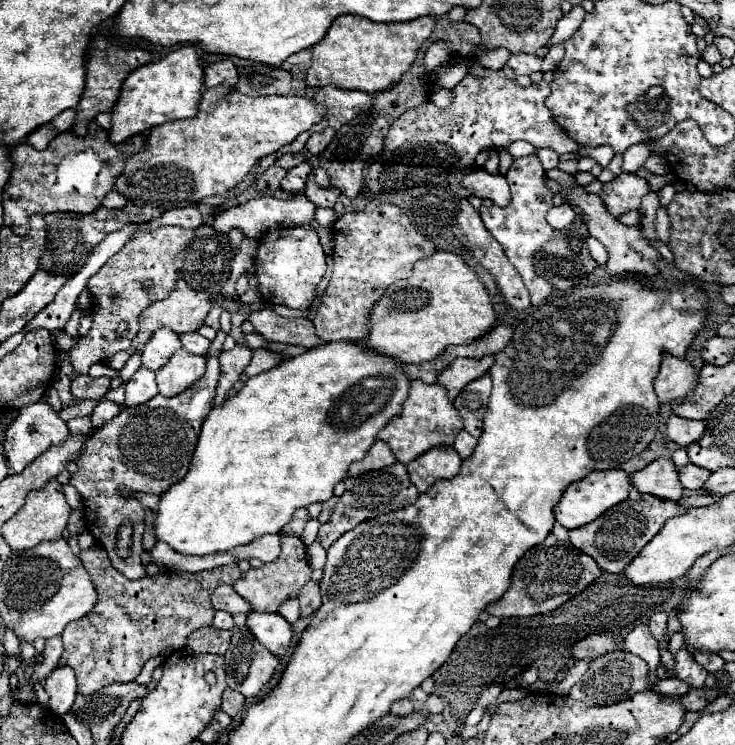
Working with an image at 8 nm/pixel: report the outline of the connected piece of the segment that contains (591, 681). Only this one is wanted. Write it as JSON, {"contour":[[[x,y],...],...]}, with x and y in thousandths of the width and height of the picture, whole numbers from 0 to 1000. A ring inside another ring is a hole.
{"contour":[[[835,872],[835,875],[827,875],[816,883],[808,883],[800,902],[789,910],[786,918],[778,921],[773,934],[795,942],[800,948],[824,948],[824,945],[838,945],[844,940],[854,940],[865,929],[876,929],[882,923],[884,923],[884,918],[882,918],[879,889],[865,878]]]}

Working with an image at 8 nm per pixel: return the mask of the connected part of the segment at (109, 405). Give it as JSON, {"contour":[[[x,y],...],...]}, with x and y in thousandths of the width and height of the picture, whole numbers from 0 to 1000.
{"contour":[[[139,537],[128,553],[125,553],[125,574],[133,577],[136,572],[141,572],[144,566],[150,566],[158,556],[163,553],[163,545],[155,542],[155,540],[147,540],[147,537]]]}

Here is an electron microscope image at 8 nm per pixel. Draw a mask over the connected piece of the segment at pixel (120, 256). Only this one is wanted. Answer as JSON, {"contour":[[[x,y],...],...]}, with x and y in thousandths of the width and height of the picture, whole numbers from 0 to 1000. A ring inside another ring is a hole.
{"contour":[[[218,303],[207,311],[188,309],[182,319],[120,376],[120,389],[125,395],[125,438],[120,448],[95,470],[95,489],[103,502],[120,502],[125,489],[144,486],[152,481],[152,475],[180,464],[180,456],[188,446],[190,419],[204,408],[223,403],[234,392],[239,379],[237,344],[261,319],[264,309],[245,303]],[[166,430],[174,432],[174,451],[158,454],[158,438]]]}

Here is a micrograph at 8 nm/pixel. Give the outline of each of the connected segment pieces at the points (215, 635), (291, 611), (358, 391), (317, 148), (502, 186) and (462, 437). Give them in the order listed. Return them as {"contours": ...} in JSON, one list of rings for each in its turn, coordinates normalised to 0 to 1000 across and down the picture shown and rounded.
{"contours":[[[[288,840],[283,843],[269,843],[256,854],[256,867],[264,875],[291,875],[291,878],[305,878],[310,872],[316,848],[310,846],[294,846]]],[[[392,803],[386,811],[381,811],[378,824],[386,827],[395,838],[400,838],[408,830],[408,816],[405,816],[405,803]]],[[[465,456],[465,459],[449,459],[449,462],[435,462],[430,467],[416,470],[408,478],[400,481],[389,481],[381,491],[356,499],[351,505],[343,505],[335,510],[332,521],[313,532],[307,537],[307,542],[302,545],[291,545],[288,553],[283,556],[280,566],[275,569],[275,580],[272,580],[272,593],[267,599],[264,615],[259,620],[259,631],[250,639],[250,644],[245,644],[242,650],[231,652],[220,666],[218,666],[218,677],[215,677],[215,693],[212,693],[212,719],[215,725],[231,730],[239,741],[245,744],[291,744],[291,741],[305,741],[305,738],[316,738],[327,730],[337,730],[346,728],[348,722],[359,719],[359,717],[378,717],[384,711],[386,703],[392,703],[392,698],[397,695],[403,682],[416,682],[424,674],[444,674],[452,666],[454,652],[471,642],[473,626],[484,617],[493,617],[501,607],[501,601],[509,596],[512,583],[517,580],[517,574],[522,574],[533,561],[544,558],[547,553],[547,542],[555,534],[558,526],[558,515],[561,510],[550,502],[550,491],[547,486],[541,486],[539,481],[514,475],[509,467],[503,467],[495,459],[479,459],[479,456]]],[[[444,172],[441,177],[427,177],[416,191],[416,201],[424,209],[435,209],[444,201],[444,196],[452,191],[452,185],[454,185],[454,174],[452,172]]],[[[648,228],[648,231],[637,231],[629,239],[629,250],[642,260],[650,263],[656,268],[669,268],[672,277],[691,277],[694,263],[694,252],[691,244],[686,242],[686,236],[675,234],[664,234],[661,228]]],[[[629,577],[629,580],[623,580],[615,601],[620,601],[620,607],[623,607],[626,615],[637,615],[637,612],[645,607],[648,593],[650,593],[650,591],[648,591],[642,583],[637,583],[634,577]]]]}

